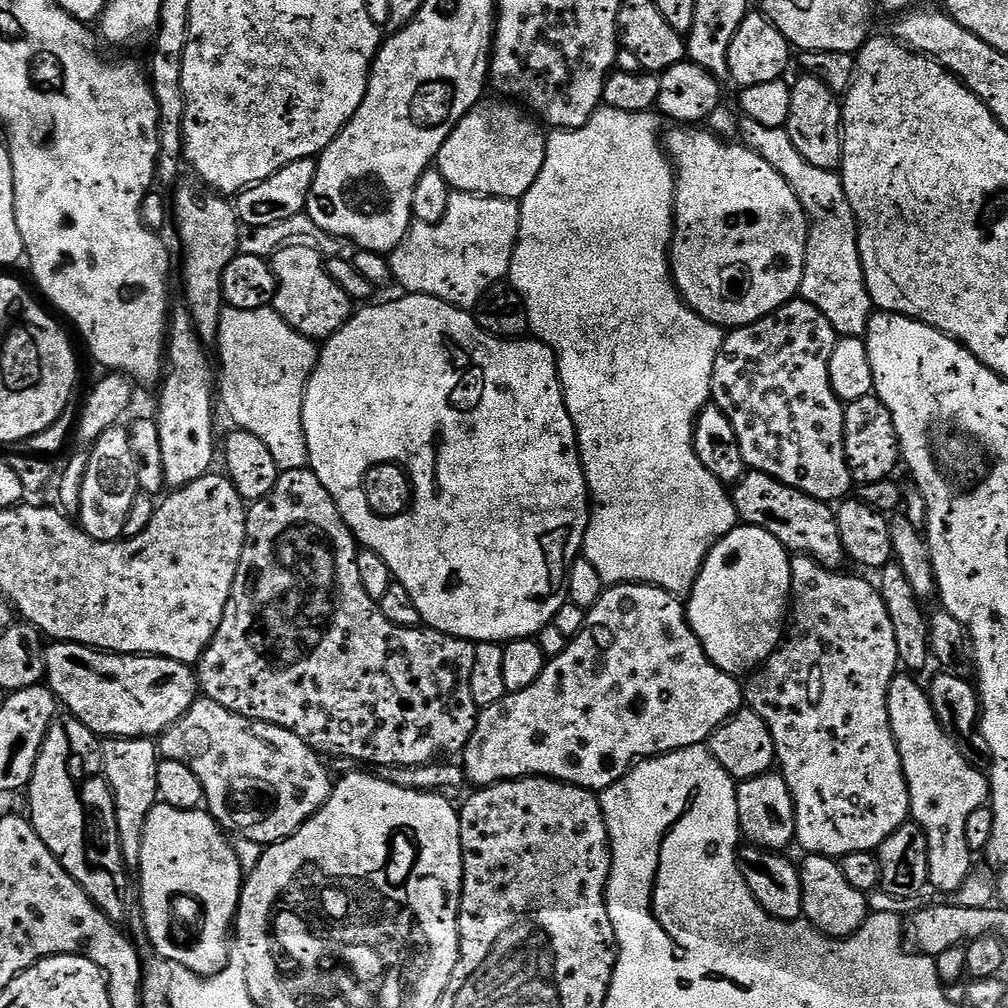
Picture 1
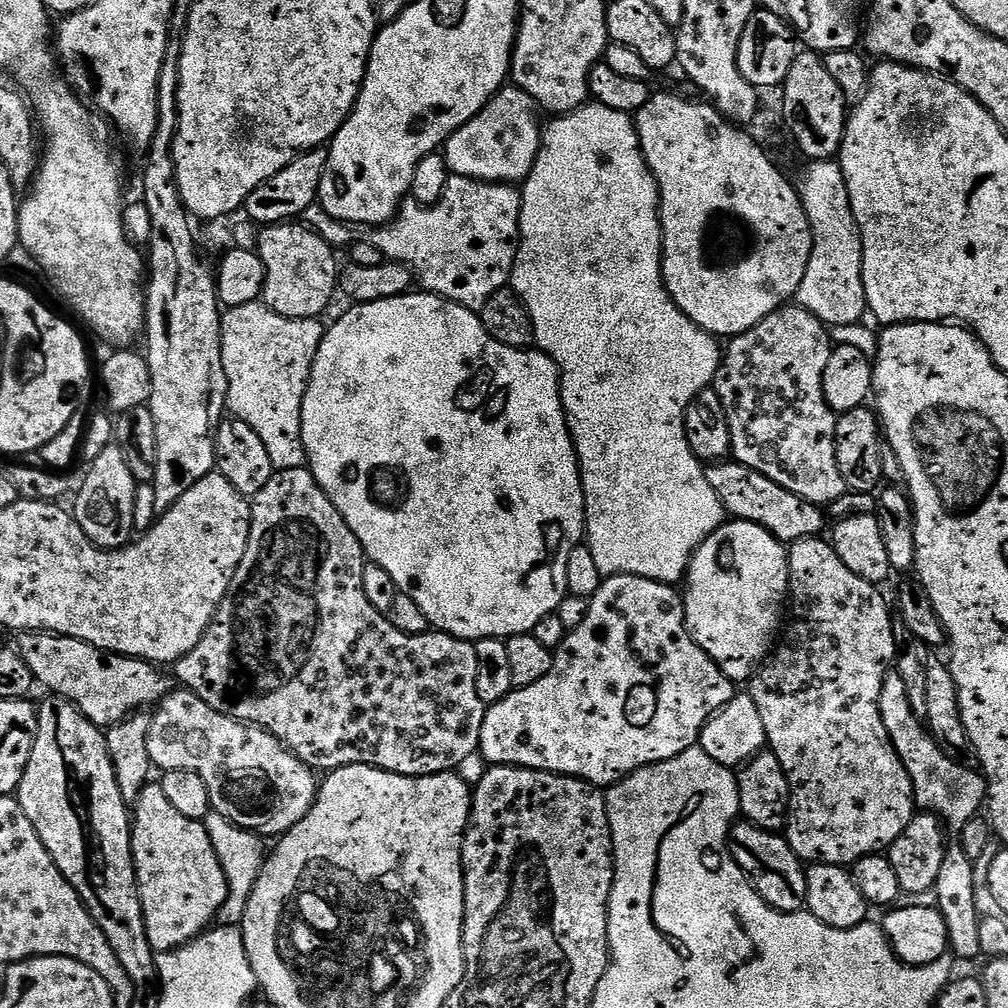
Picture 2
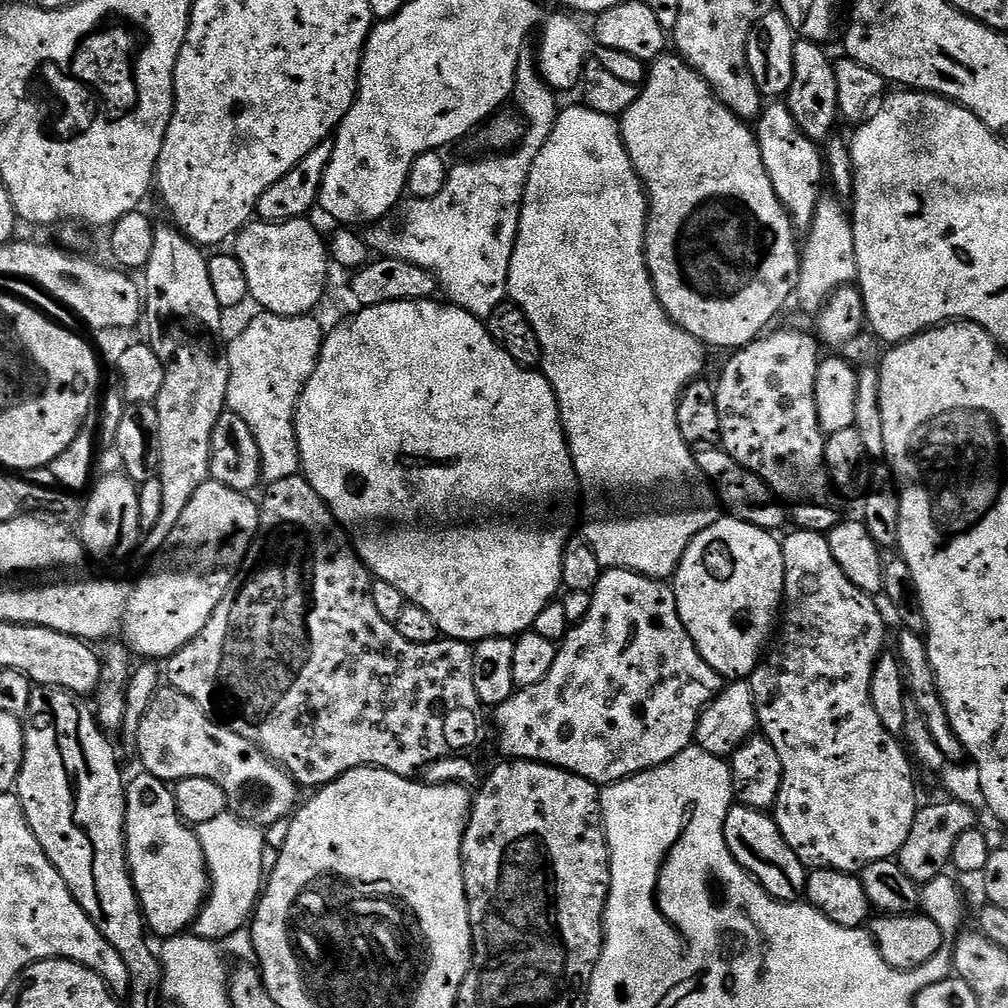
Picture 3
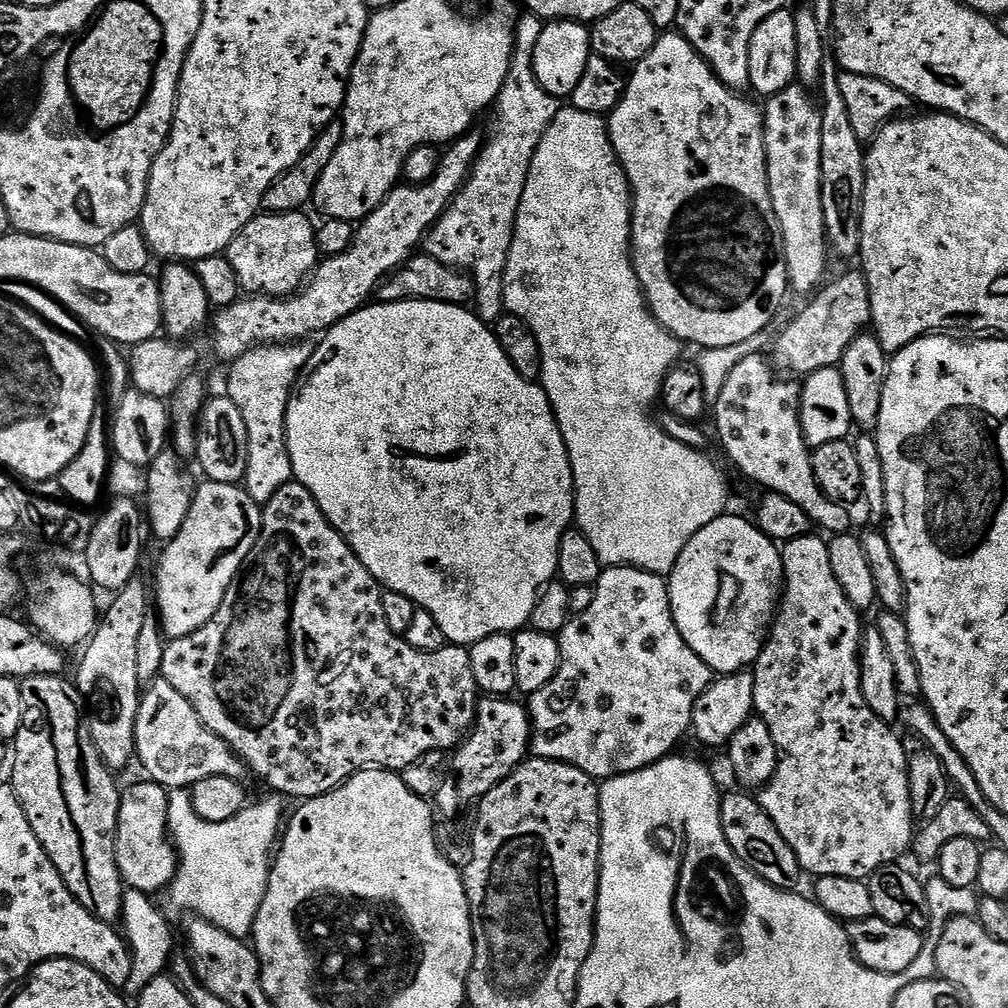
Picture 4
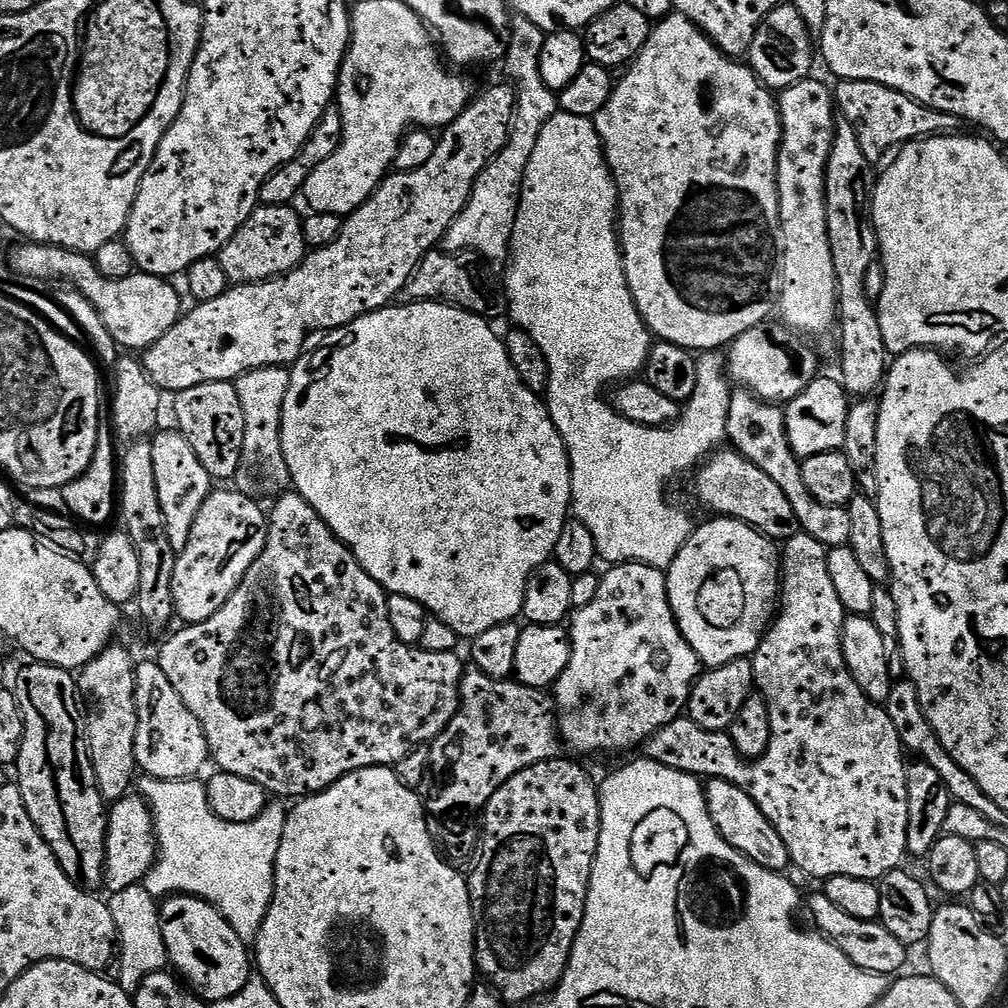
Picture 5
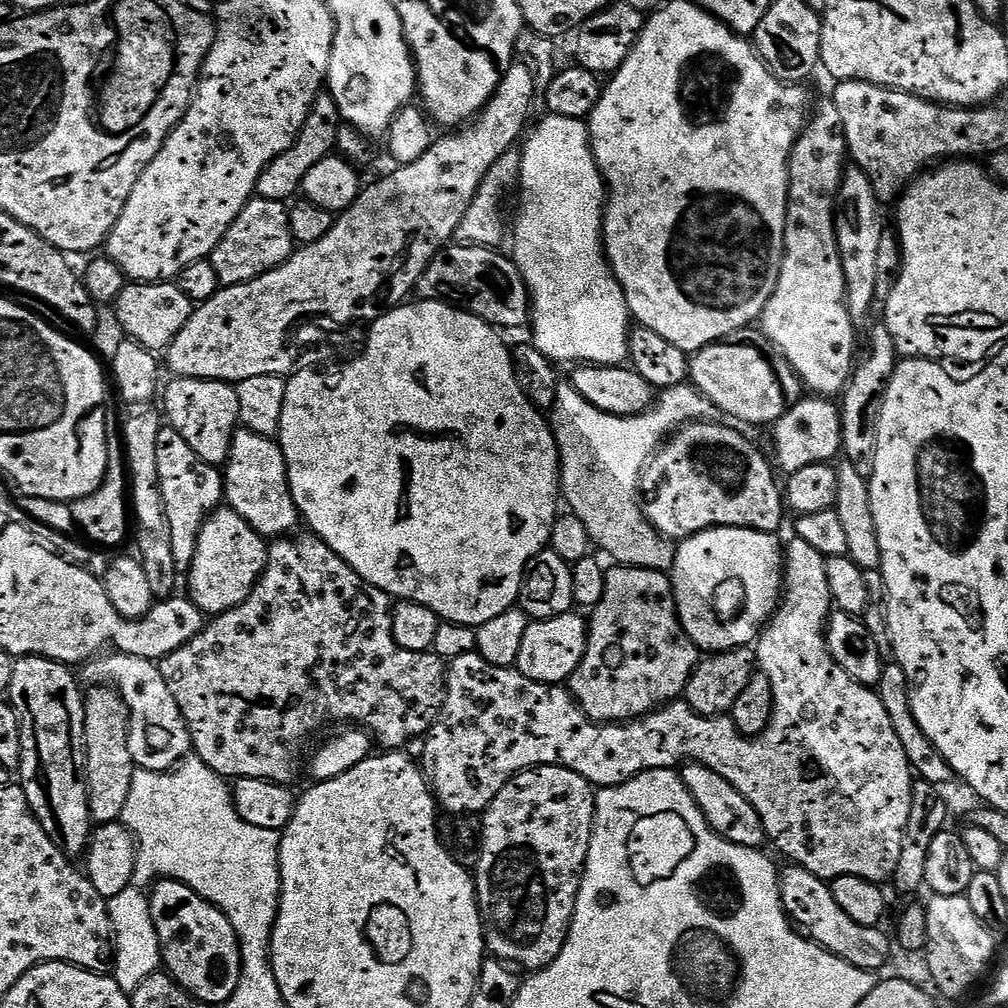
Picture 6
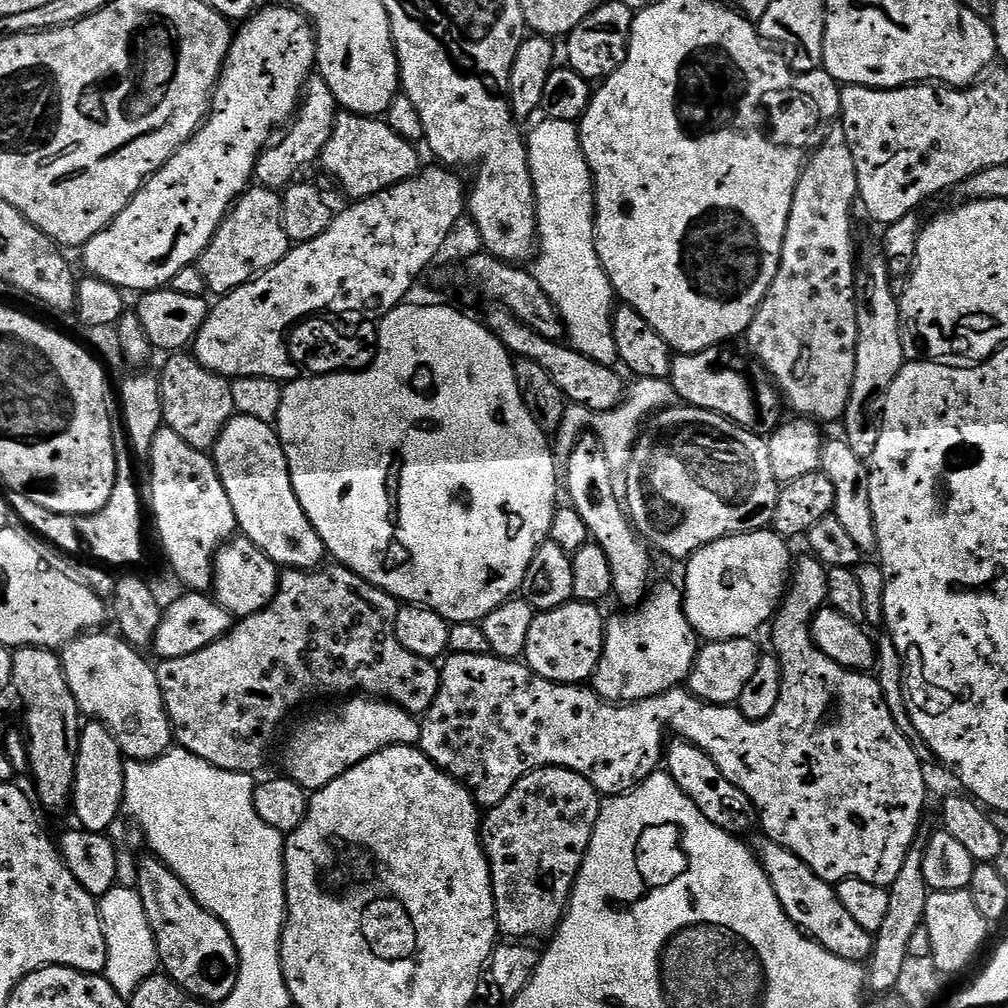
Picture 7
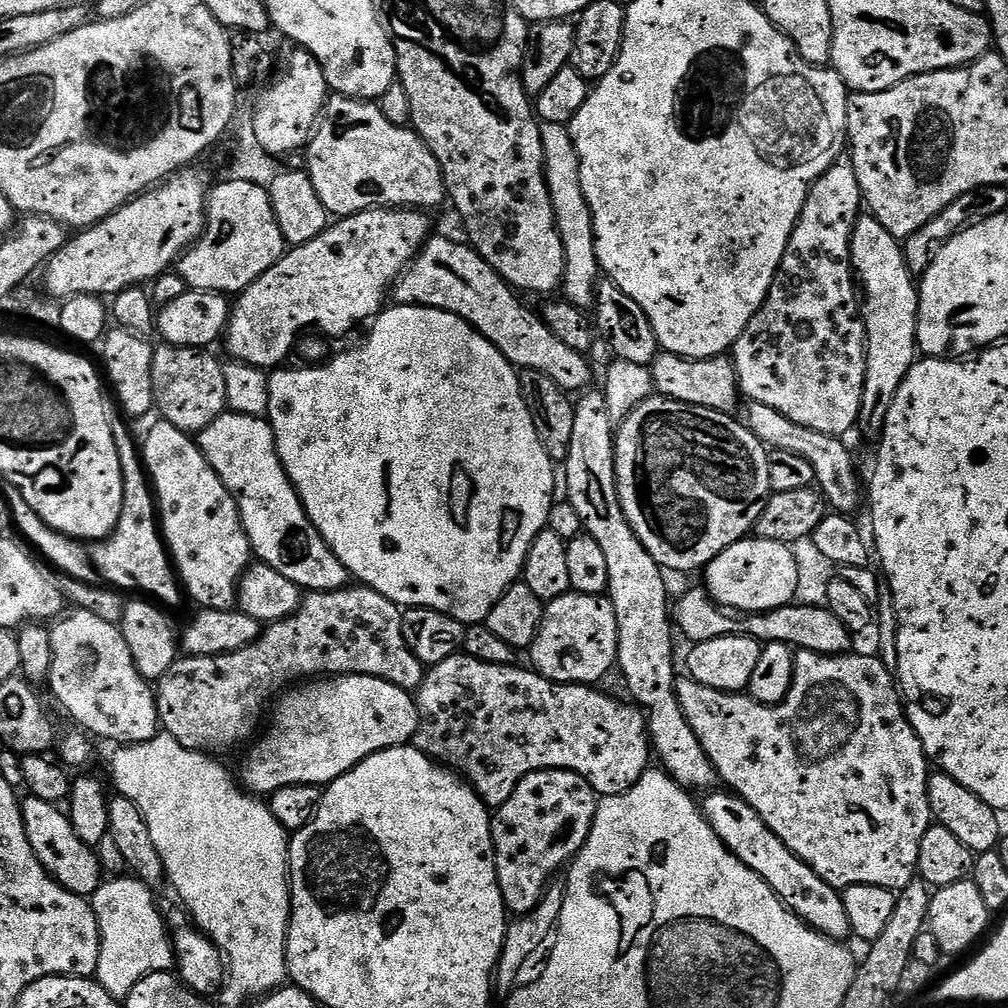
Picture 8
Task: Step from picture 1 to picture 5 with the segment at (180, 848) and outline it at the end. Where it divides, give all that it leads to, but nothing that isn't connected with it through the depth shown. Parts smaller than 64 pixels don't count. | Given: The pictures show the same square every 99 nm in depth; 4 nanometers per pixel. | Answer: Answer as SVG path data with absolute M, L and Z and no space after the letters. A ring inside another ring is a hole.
M129 794L111 805L104 859L104 879L109 893L140 884L156 863L156 828L147 800L140 794Z

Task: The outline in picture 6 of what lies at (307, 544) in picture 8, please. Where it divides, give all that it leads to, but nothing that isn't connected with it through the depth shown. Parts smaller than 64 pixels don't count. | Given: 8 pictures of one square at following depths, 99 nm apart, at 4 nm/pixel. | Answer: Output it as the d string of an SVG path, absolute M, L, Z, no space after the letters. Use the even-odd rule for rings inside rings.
M241 427L232 439L228 463L223 465L222 475L227 507L242 514L259 536L284 538L297 531L296 523L299 525L302 517L288 485L284 455L273 437L254 434L249 428Z

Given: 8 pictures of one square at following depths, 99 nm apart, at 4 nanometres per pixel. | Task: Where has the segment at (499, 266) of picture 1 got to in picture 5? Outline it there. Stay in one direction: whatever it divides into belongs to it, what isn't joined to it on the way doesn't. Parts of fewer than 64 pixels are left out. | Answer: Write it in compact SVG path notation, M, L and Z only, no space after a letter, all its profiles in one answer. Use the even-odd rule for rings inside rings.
M513 15L508 30L508 52L502 67L508 71L507 79L516 90L516 119L508 144L488 163L486 170L477 178L476 185L468 199L468 205L458 214L458 218L445 232L443 251L475 254L485 261L507 261L512 247L514 222L518 218L518 206L522 194L522 182L530 154L538 146L538 138L550 118L558 111L558 96L542 80L539 69L539 54L546 45L547 35L530 18Z

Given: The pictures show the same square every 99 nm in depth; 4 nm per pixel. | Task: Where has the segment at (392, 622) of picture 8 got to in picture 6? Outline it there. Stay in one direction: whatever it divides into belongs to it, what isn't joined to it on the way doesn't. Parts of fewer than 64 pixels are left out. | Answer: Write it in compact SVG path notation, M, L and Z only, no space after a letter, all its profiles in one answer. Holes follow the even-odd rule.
M315 534L300 535L277 539L269 547L268 565L252 588L252 593L246 598L246 602L242 602L237 608L231 608L229 612L211 617L189 644L174 650L174 654L170 654L158 664L162 678L166 678L166 686L170 686L170 694L174 694L174 702L178 702L178 710L182 710L184 721L188 723L194 756L223 778L236 780L258 778L292 786L300 776L300 755L304 752L304 743L311 738L315 728L328 728L331 724L340 724L336 726L349 724L367 732L379 747L381 744L381 749L400 750L405 747L403 744L416 739L419 741L427 734L440 717L440 711L444 709L444 689L448 687L445 661L433 651L402 650L402 646L394 642L392 629L394 604L389 596L382 590L370 586L370 582L363 580L342 557L334 554L334 550L330 550L325 540L321 540Z

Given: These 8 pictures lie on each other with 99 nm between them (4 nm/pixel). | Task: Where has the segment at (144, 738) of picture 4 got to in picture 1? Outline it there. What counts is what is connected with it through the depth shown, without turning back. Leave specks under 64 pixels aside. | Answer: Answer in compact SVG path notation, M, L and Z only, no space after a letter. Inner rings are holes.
M207 698L196 699L194 706L190 706L187 714L173 728L168 728L162 733L158 740L158 751L163 759L182 762L186 766L190 766L194 770L194 774L198 774L198 782L202 782L207 811L211 812L221 828L225 830L231 829L230 827L237 828L237 833L241 837L252 839L263 846L276 844L279 840L285 840L287 836L295 834L327 802L328 796L332 793L334 780L333 777L328 777L328 768L320 761L323 760L321 753L315 752L310 745L302 742L302 738L298 738L298 734L294 734L282 726L274 726L266 722L242 718L238 714L226 710L226 706L218 706L218 702Z

